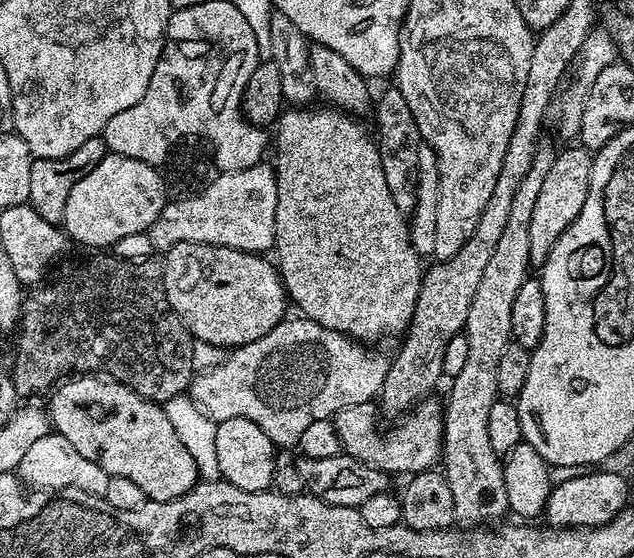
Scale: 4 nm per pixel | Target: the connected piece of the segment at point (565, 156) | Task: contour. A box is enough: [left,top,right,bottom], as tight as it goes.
[528,145,593,265]

